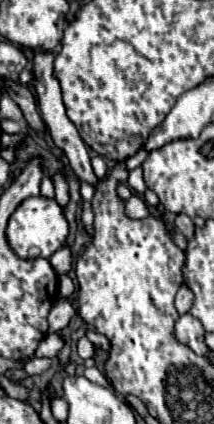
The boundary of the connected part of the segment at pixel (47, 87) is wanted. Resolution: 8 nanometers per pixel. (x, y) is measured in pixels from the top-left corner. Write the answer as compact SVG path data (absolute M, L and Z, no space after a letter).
M33 49L33 61L31 61L31 73L33 73L33 85L37 91L37 101L39 101L39 109L41 109L41 117L45 121L45 125L49 127L49 133L55 141L55 145L67 155L71 169L75 171L75 175L79 177L81 183L89 183L95 185L97 177L93 173L91 167L91 159L87 153L87 147L79 135L79 131L75 129L75 125L69 121L69 117L65 115L65 105L61 99L61 87L57 77L53 75L53 61L55 61L55 53L53 51L45 51L45 49Z

